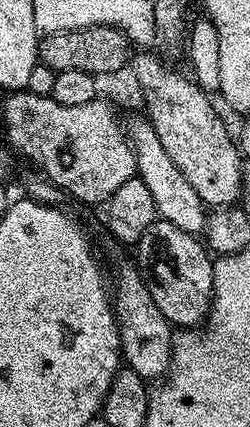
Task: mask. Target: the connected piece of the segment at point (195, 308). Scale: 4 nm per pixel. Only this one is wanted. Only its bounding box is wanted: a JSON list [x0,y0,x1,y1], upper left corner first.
[135,219,214,330]

